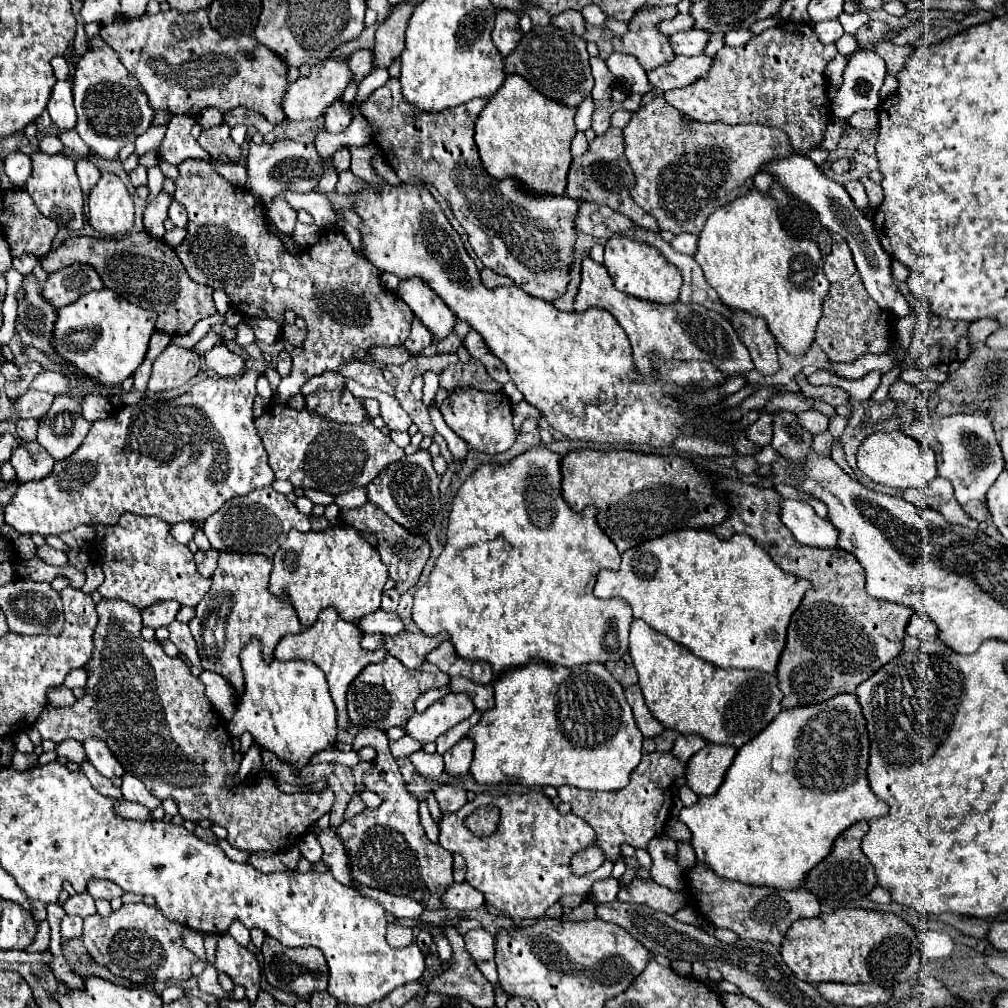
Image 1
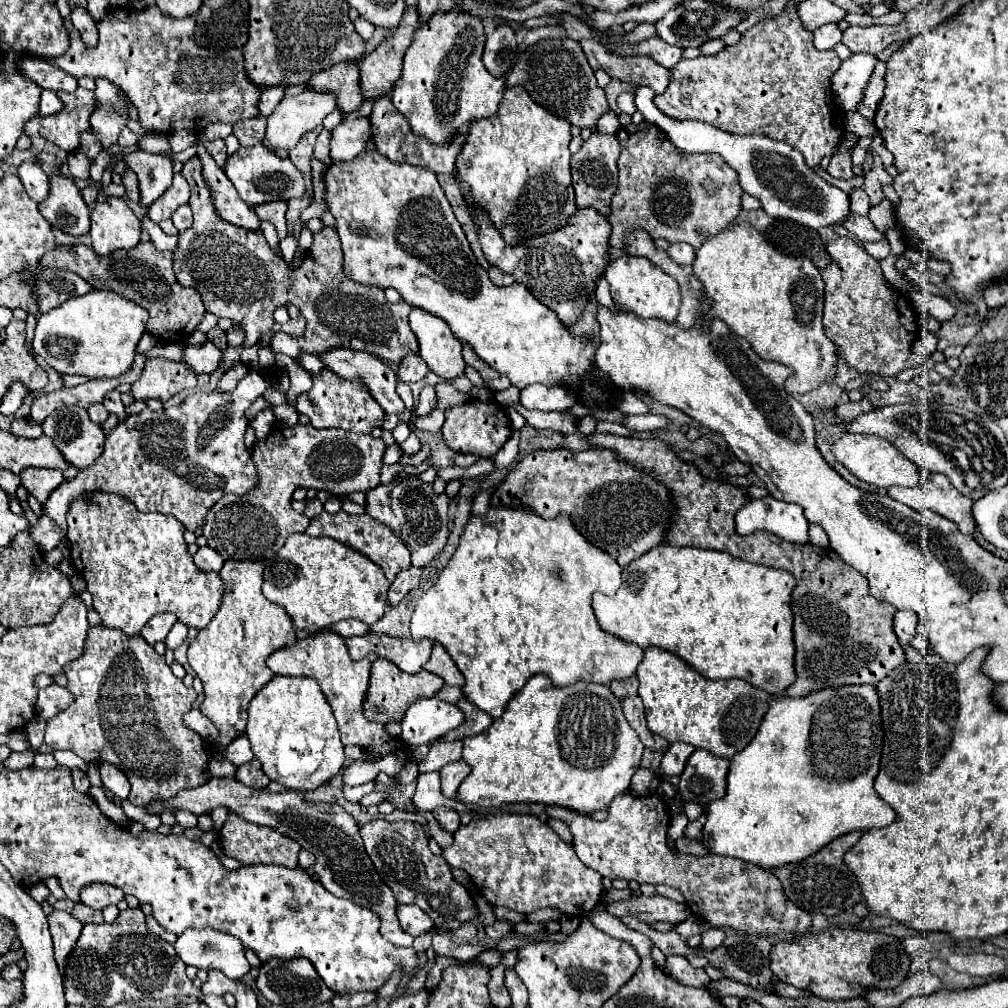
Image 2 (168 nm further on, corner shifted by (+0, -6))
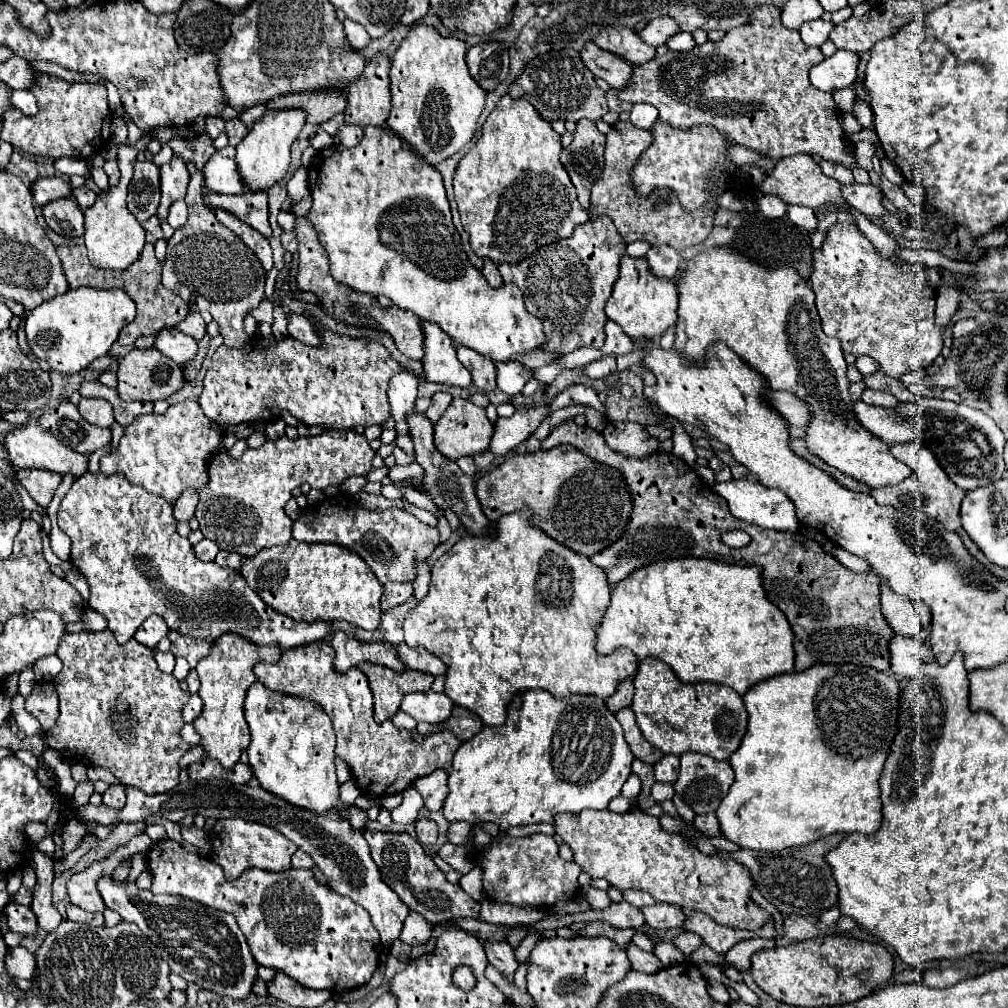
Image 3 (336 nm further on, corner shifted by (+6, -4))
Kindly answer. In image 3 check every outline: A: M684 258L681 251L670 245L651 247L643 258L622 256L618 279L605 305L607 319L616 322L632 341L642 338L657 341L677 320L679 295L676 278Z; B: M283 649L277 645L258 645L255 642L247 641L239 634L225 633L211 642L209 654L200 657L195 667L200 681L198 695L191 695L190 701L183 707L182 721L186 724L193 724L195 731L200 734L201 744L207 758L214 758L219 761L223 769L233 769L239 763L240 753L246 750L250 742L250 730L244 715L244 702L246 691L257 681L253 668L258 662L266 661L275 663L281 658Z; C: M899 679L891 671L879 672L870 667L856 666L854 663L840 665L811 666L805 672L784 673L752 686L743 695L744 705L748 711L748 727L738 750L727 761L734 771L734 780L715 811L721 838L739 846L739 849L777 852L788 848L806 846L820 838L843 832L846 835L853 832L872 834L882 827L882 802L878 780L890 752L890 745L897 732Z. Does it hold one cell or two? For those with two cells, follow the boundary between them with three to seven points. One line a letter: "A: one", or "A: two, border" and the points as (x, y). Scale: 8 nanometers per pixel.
A: two, border (645, 256), (646, 263), (656, 276), (675, 280)
B: two, border (196, 695), (202, 701), (202, 706), (193, 723)
C: one

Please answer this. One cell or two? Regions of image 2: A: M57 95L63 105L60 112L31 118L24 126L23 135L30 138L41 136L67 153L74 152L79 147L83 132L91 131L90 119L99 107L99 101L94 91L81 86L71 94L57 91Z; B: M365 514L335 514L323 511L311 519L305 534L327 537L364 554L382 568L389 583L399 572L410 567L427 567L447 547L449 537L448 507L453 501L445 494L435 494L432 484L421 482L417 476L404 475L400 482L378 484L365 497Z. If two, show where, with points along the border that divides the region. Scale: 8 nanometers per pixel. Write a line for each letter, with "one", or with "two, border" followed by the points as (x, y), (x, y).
A: one
B: two, border (365, 513), (386, 523), (398, 534), (410, 552), (412, 566)

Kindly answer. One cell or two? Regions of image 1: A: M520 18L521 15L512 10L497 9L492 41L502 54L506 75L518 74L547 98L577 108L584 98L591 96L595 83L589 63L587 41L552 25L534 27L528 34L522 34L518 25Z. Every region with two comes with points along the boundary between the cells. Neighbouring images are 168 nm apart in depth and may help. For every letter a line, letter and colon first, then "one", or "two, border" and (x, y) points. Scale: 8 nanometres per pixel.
A: two, border (523, 34), (515, 47), (503, 57)

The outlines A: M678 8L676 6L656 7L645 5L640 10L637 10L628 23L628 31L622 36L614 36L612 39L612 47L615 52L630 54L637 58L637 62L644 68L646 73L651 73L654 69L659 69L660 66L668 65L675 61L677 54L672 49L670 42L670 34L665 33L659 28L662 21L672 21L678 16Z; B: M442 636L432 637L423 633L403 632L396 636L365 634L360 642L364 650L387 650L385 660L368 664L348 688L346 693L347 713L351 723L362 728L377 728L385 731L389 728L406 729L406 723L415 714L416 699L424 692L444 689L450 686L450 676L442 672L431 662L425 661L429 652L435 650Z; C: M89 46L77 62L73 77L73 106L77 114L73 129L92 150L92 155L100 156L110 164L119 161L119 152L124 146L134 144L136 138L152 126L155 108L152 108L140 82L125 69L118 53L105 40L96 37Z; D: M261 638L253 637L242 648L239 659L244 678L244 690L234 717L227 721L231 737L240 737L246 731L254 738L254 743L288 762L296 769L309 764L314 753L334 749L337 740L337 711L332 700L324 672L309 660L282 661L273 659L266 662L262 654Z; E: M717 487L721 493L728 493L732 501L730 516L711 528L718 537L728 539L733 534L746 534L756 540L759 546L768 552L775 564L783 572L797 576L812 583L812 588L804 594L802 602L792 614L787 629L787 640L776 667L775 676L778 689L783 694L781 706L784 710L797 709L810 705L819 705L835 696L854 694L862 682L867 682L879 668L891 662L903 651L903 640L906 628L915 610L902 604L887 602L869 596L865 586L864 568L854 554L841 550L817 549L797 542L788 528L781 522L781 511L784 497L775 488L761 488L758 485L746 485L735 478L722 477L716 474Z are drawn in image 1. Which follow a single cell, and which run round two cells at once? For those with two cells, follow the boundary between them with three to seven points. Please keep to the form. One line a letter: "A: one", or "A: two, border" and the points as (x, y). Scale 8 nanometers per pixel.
A: one
B: two, border (388, 655), (393, 655), (410, 668), (418, 667), (425, 661)
C: one
D: one
E: one

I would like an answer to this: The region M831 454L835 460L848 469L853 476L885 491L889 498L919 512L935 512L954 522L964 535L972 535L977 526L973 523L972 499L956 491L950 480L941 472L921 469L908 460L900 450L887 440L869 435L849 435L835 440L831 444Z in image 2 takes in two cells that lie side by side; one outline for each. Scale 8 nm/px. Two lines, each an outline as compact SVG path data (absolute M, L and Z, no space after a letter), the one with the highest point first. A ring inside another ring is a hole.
M846 434L831 444L831 454L853 476L878 487L880 491L886 491L891 486L913 488L917 483L920 483L921 468L908 460L893 444L876 436Z
M921 469L920 483L917 483L913 488L891 486L891 488L888 488L885 492L889 498L908 506L908 508L912 508L912 510L935 512L935 514L948 518L948 520L956 524L956 527L959 528L960 532L964 535L972 535L977 530L976 524L973 523L971 510L973 505L972 499L957 492L956 488L953 488L952 484L950 484L948 477L941 472Z

